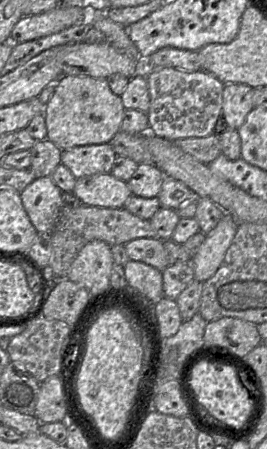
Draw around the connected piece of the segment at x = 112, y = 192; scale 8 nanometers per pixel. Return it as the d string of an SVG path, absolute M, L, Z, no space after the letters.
M111 173L77 179L73 193L84 205L110 209L124 208L126 201L132 195L128 182L117 179Z

